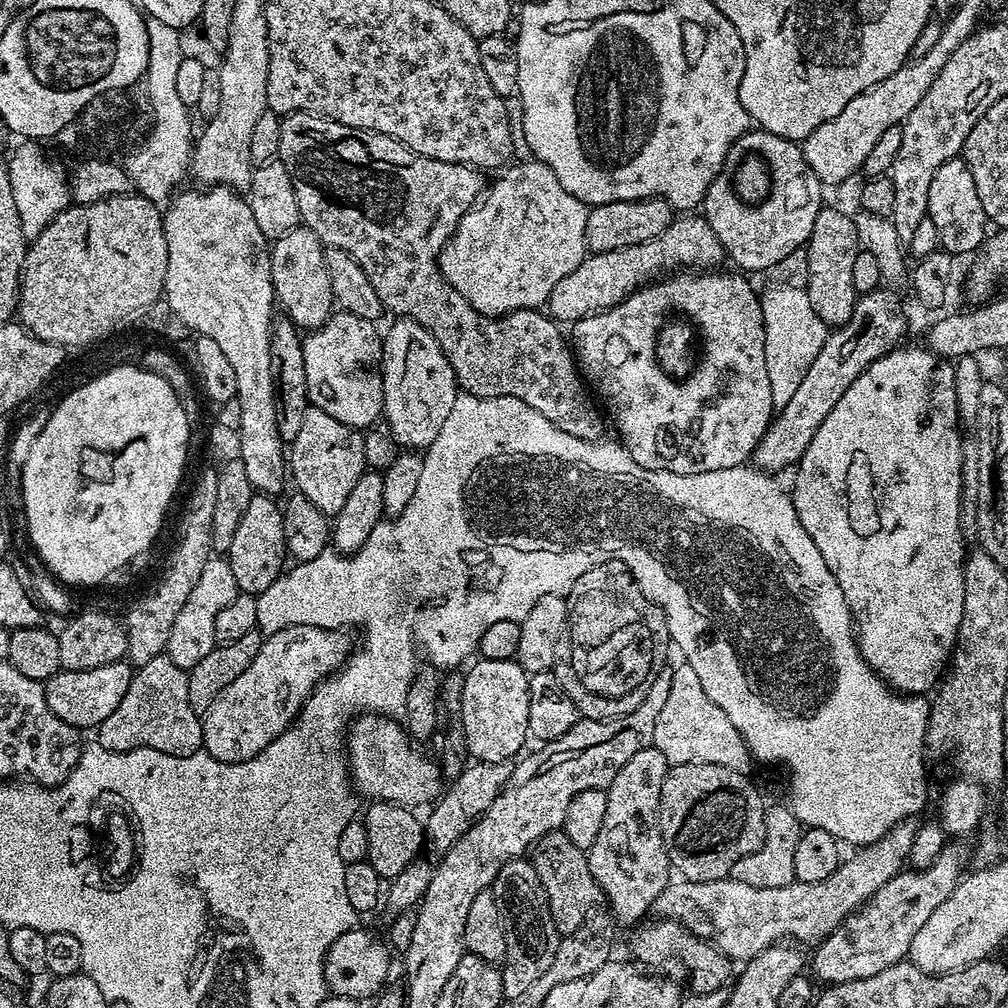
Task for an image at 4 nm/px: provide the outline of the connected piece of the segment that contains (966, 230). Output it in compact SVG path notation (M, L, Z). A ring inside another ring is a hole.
M957 158L938 166L938 172L930 182L930 202L928 203L927 219L934 222L938 230L940 248L945 252L975 253L986 239L986 219L982 210L981 199L978 198L974 175L964 163Z

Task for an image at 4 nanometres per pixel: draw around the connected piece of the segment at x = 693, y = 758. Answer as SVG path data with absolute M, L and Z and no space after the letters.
M687 662L675 665L672 674L672 689L670 698L666 698L666 706L662 706L662 714L658 714L658 723L654 725L653 745L666 754L669 765L674 764L717 764L737 770L747 769L750 753L744 735L736 729L734 722L730 720L720 707L702 690L702 682L698 680L698 674Z

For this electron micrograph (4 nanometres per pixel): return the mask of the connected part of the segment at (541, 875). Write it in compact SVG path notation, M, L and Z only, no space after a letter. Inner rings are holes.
M563 830L547 832L541 840L537 840L530 852L530 859L534 870L538 870L538 878L546 890L546 898L550 902L550 914L554 918L554 926L561 930L584 930L588 919L596 912L600 900L602 904L602 893L594 874L590 874L590 862L585 849L574 846L570 838Z

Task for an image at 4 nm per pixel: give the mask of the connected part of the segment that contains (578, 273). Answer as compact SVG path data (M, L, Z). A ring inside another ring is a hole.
M684 214L681 218L673 219L671 226L650 242L639 244L638 246L626 246L622 250L606 250L605 252L593 252L585 255L584 260L554 286L550 294L546 308L557 321L575 322L583 316L592 316L596 312L607 312L610 308L619 308L627 301L628 296L642 288L646 284L651 284L663 277L665 274L675 273L677 270L704 270L707 264L716 264L721 259L725 259L726 253L724 245L721 244L718 234L708 221L700 214Z

